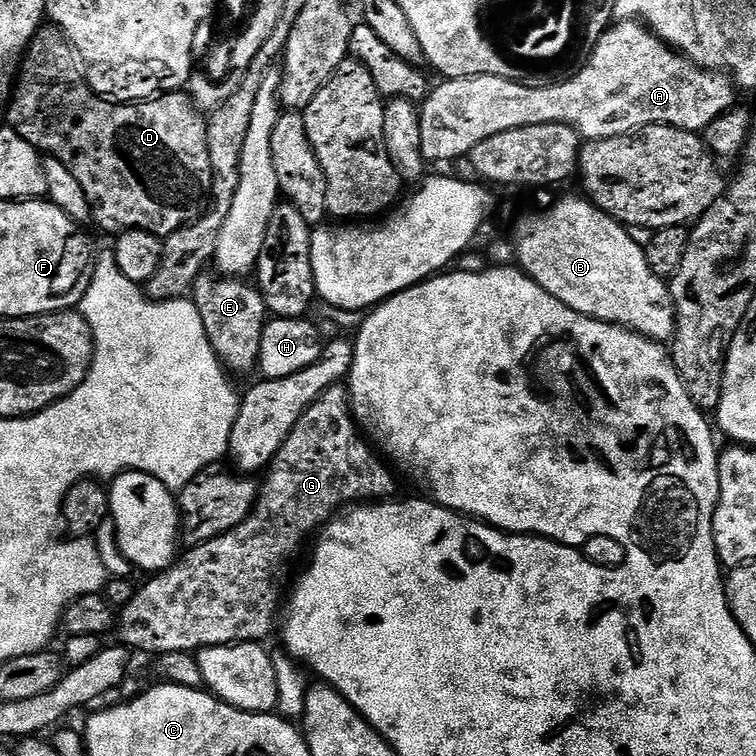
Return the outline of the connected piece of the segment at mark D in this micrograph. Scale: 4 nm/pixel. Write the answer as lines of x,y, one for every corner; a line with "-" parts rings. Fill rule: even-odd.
55,26
40,27
28,44
28,51
24,53
18,65
18,75
15,77
10,103
6,109
6,115
8,115
7,127
16,131
26,142
36,145
41,153
47,154
51,159
66,165
74,174
74,178
78,178
78,186
82,186
82,194
86,194
89,202
95,201
96,192
100,192
100,208
98,204
94,212
94,224
97,224
102,231
119,234
128,232
132,228
140,228
144,232
149,232
161,238
171,238
179,228
192,223
201,215
206,204
206,193
212,187
212,166
210,164
208,126
205,117
195,107
191,97
184,90
169,90
157,96
155,100
146,100
134,104
117,104
105,100
89,88
85,73
79,67
81,68
81,65
73,53
72,46
64,39
60,29

